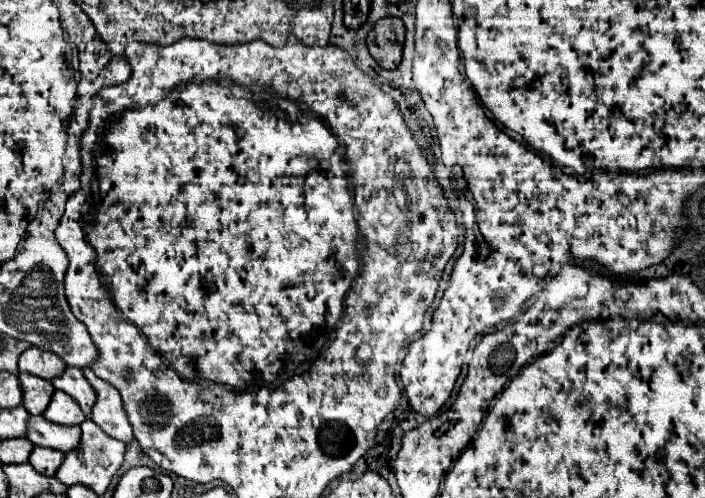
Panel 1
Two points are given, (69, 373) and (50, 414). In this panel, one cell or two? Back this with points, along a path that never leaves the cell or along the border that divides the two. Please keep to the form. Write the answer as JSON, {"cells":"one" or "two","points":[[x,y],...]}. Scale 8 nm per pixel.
{"cells":"two","points":[[55,390],[63,390],[64,392],[66,392],[66,394],[72,396],[72,398],[80,405],[82,412],[84,412],[84,414],[88,418]]}

